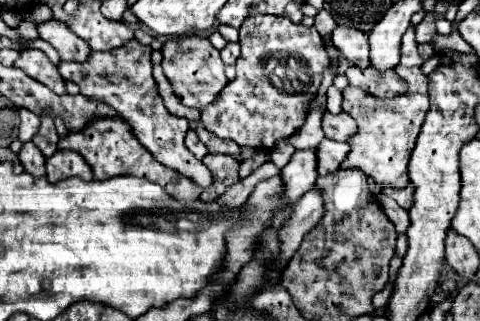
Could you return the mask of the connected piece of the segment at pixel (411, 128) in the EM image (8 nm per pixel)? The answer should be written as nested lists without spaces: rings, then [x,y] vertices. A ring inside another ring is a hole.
[[[405,35],[401,39],[401,61],[393,67],[393,71],[407,81],[409,91],[403,95],[397,95],[395,99],[377,99],[371,93],[365,93],[357,87],[347,87],[343,91],[343,111],[349,113],[357,121],[357,133],[347,139],[351,151],[341,163],[341,169],[361,169],[365,175],[373,177],[377,185],[381,187],[407,187],[409,175],[407,175],[407,163],[411,159],[411,151],[415,147],[417,135],[421,131],[425,113],[429,111],[429,95],[427,95],[427,83],[429,77],[421,71],[423,59],[417,53],[415,39],[411,35]]]

